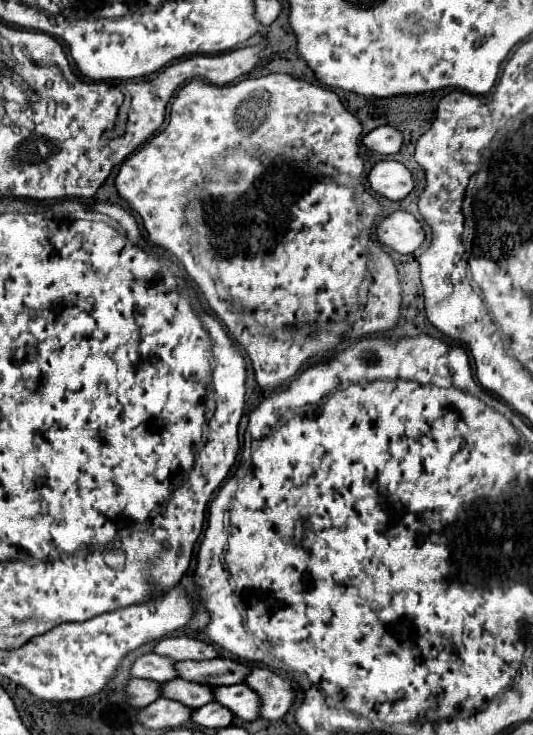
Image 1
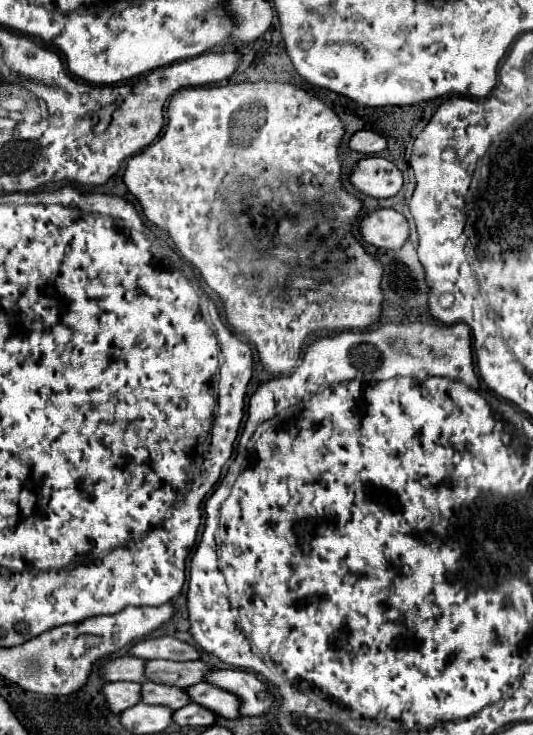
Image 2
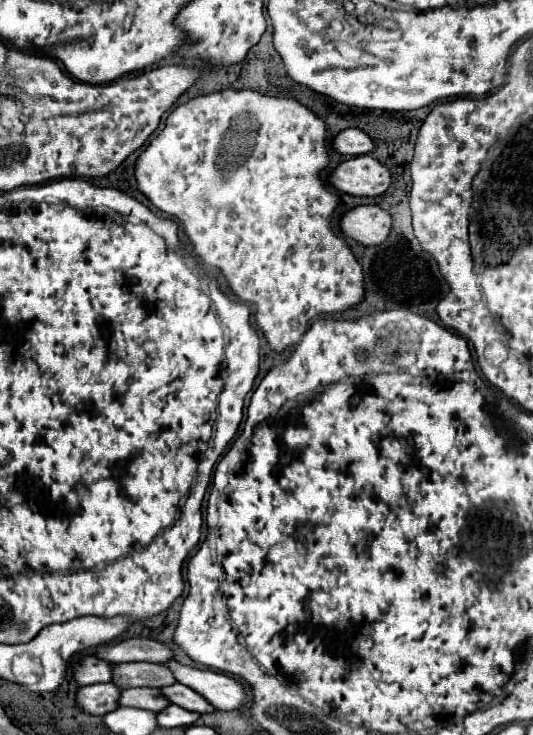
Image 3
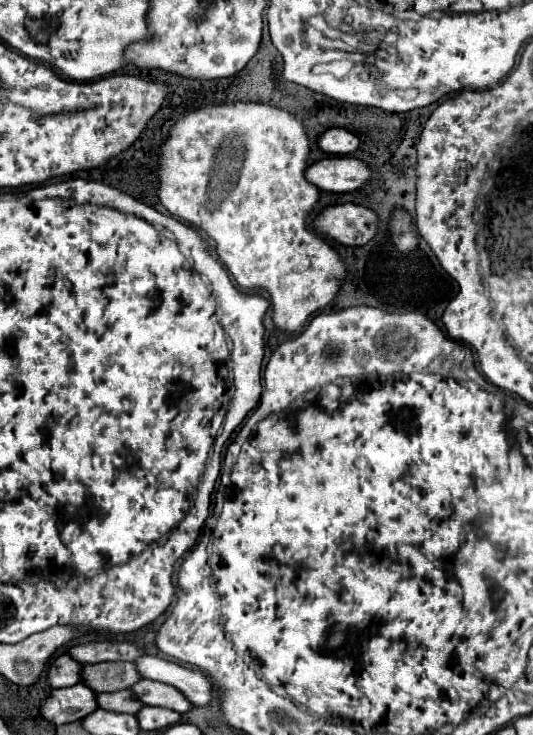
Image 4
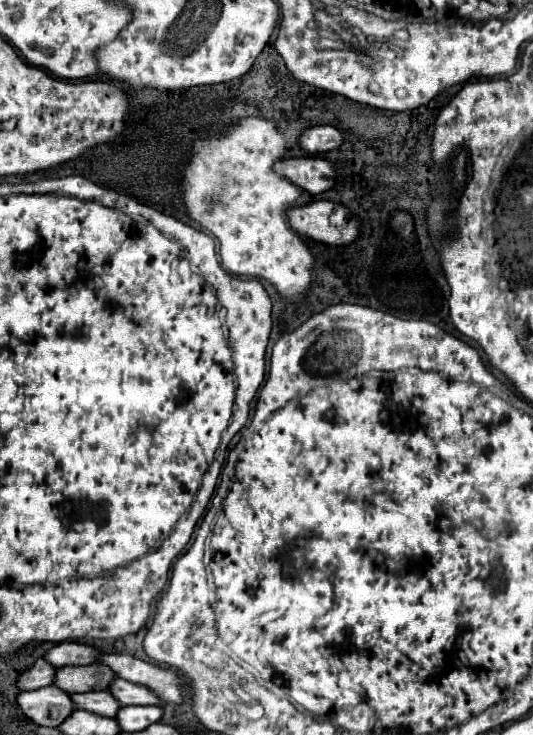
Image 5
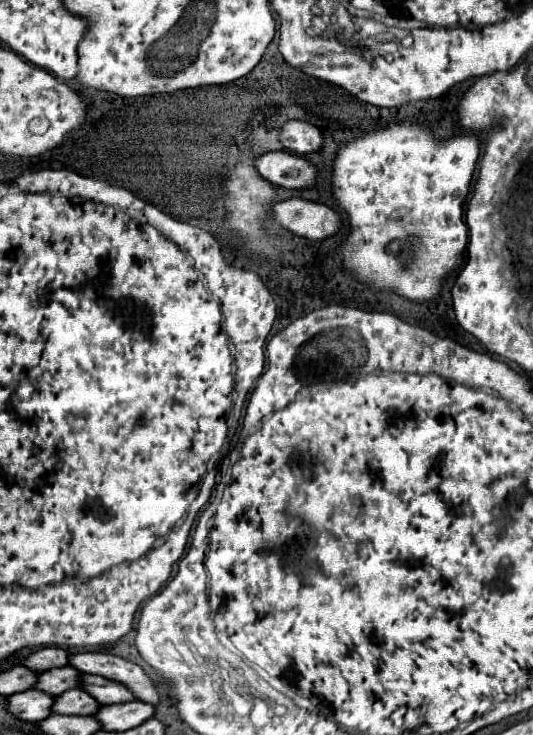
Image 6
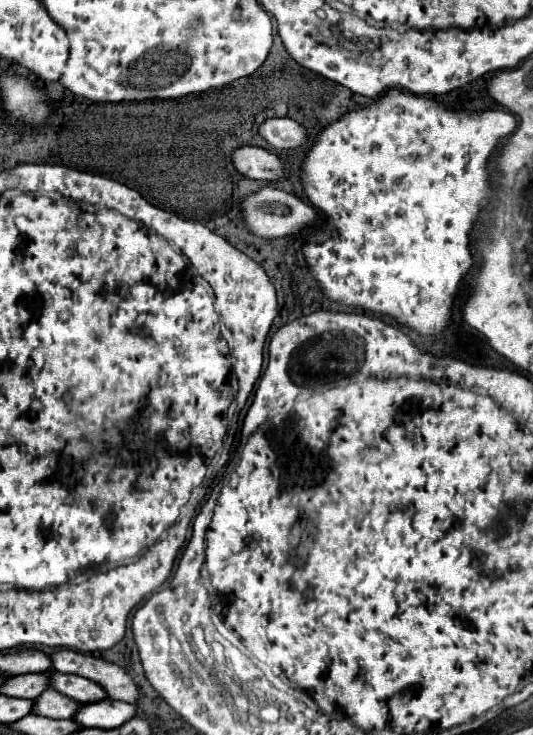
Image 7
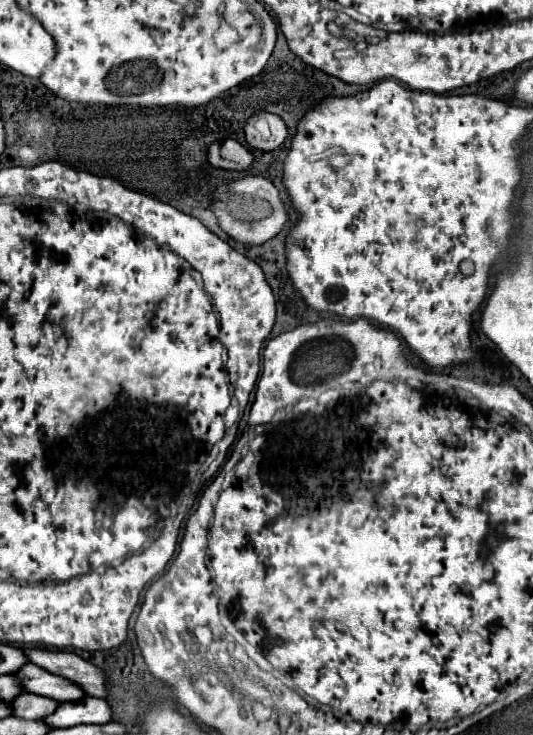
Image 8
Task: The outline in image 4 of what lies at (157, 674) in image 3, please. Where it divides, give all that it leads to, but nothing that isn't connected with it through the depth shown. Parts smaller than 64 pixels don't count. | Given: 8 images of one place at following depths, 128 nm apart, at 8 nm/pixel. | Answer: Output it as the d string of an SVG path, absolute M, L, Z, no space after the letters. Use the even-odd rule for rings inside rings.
M100 662L82 666L80 680L84 686L100 694L130 688L134 682L140 680L140 676L136 674L132 662Z

